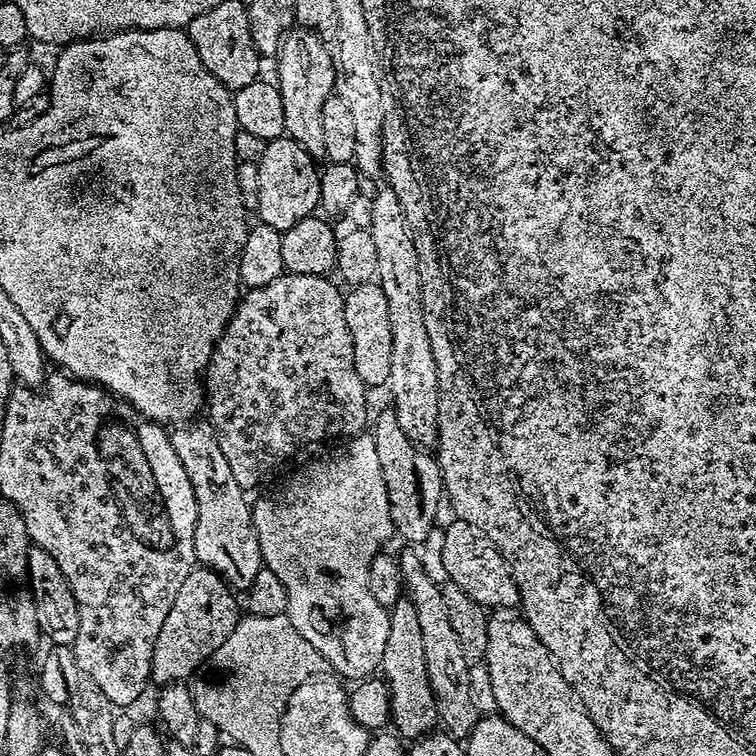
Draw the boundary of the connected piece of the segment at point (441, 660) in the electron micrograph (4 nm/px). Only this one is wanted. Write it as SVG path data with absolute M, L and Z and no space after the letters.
M419 551L399 553L398 559L402 566L407 599L414 602L416 607L414 618L422 626L422 642L426 642L428 681L432 686L432 692L436 695L440 720L453 737L467 738L471 736L473 728L478 723L476 708L472 705L474 693L470 661L466 658L462 650L462 642L458 642L458 633L450 622L450 610L446 606L444 589L433 582L430 574L426 574L426 566Z

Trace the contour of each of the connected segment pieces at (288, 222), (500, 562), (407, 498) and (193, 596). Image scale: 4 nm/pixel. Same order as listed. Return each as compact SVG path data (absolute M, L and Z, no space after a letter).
M281 138L267 141L265 154L258 164L258 213L259 223L274 226L280 233L290 230L294 222L302 222L302 218L313 215L320 207L320 168L317 161L298 142Z
M459 518L445 527L442 559L449 580L466 590L485 608L513 608L521 603L520 586L512 574L511 565L496 548L484 530Z
M388 410L388 412L380 412L377 414L375 413L374 416L374 428L376 424L376 429L374 429L374 435L376 438L376 449L378 450L378 462L381 463L382 467L382 474L383 474L383 481L386 482L386 488L387 488L387 498L388 501L391 504L391 518L393 527L395 528L395 531L397 532L398 536L402 536L404 539L410 541L410 542L416 542L416 544L422 544L430 534L430 530L432 530L436 525L438 520L436 520L436 516L438 514L438 508L440 506L440 500L442 504L442 499L444 496L443 491L443 473L440 470L440 465L437 462L437 459L432 455L432 457L424 452L420 452L420 448L418 445L415 444L414 441L411 440L410 437L408 437L408 432L406 429L403 428L401 417L397 416L395 411Z
M197 566L190 574L186 574L186 582L182 582L182 587L178 590L178 598L174 598L174 606L170 606L170 614L166 614L166 622L162 622L158 642L154 642L152 680L155 683L165 686L187 681L187 676L195 677L207 665L209 658L218 650L218 646L222 646L222 642L230 638L234 626L242 619L242 608L240 612L232 596L235 596L233 589L229 588L228 583L213 568Z

